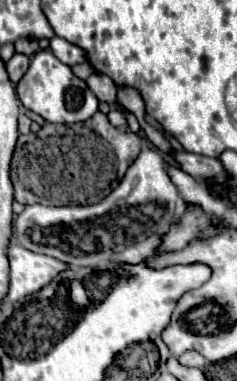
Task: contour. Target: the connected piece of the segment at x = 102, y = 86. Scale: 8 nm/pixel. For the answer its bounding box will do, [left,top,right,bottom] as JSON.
[87,73,121,111]

